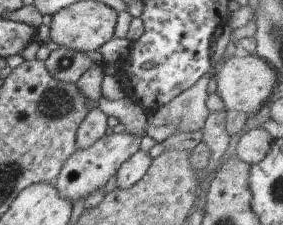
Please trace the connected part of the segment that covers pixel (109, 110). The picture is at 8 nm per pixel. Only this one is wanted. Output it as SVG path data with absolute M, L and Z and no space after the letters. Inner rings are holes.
M101 96L97 106L99 110L102 110L106 114L107 118L118 118L119 123L126 126L127 133L144 136L147 114L138 102L134 102L130 96L113 97L112 100L106 100L104 96Z

